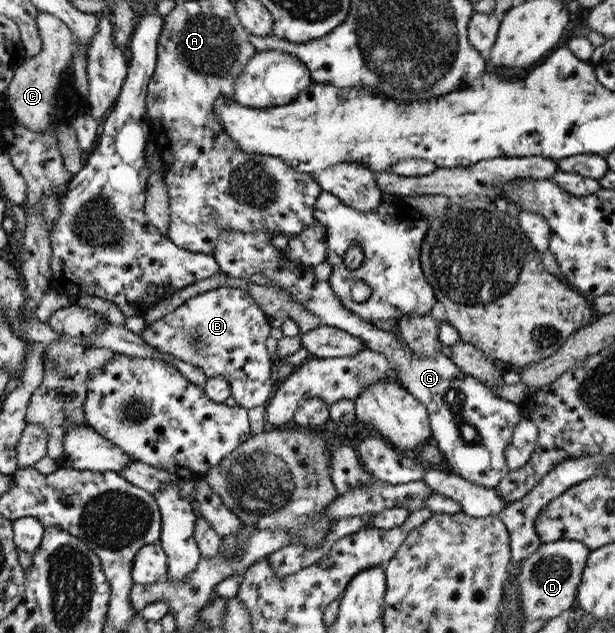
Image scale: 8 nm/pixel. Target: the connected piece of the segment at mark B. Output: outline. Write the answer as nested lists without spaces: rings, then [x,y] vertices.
[[[219,287],[186,300],[172,313],[147,325],[140,337],[154,351],[202,368],[208,378],[222,376],[230,384],[237,405],[249,410],[267,403],[276,388],[270,378],[276,359],[266,348],[270,320],[246,290]]]

